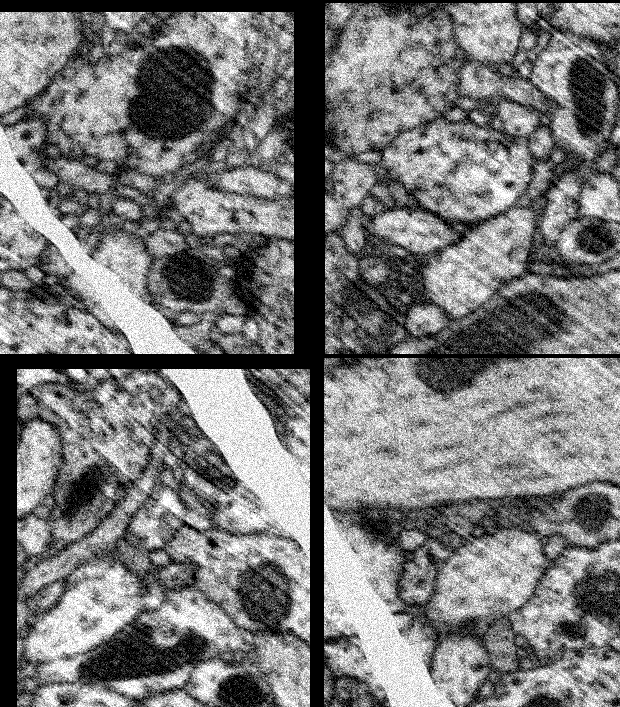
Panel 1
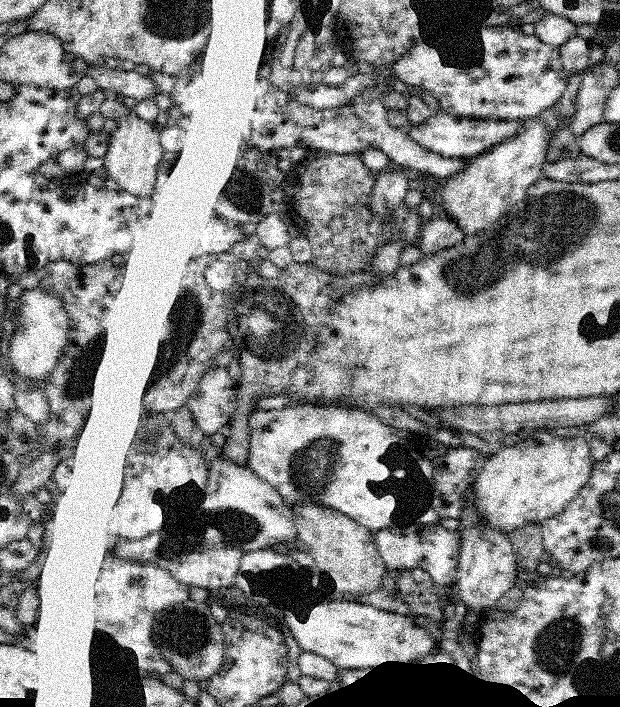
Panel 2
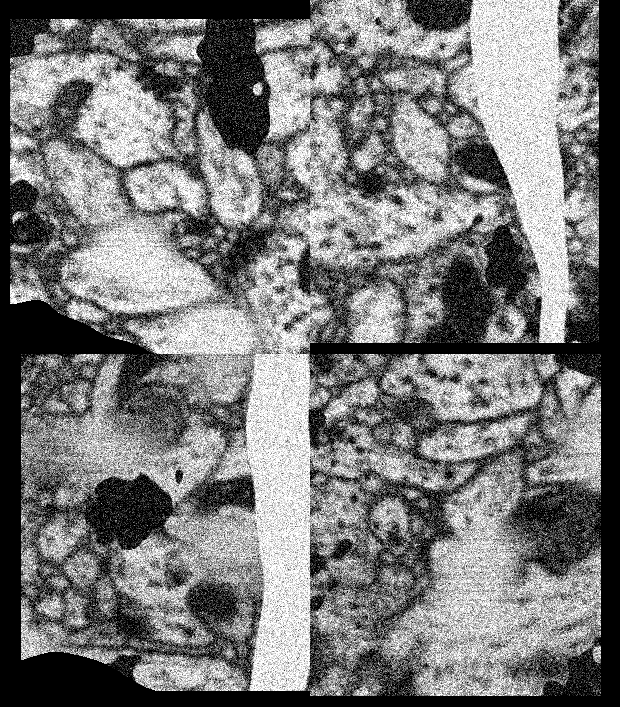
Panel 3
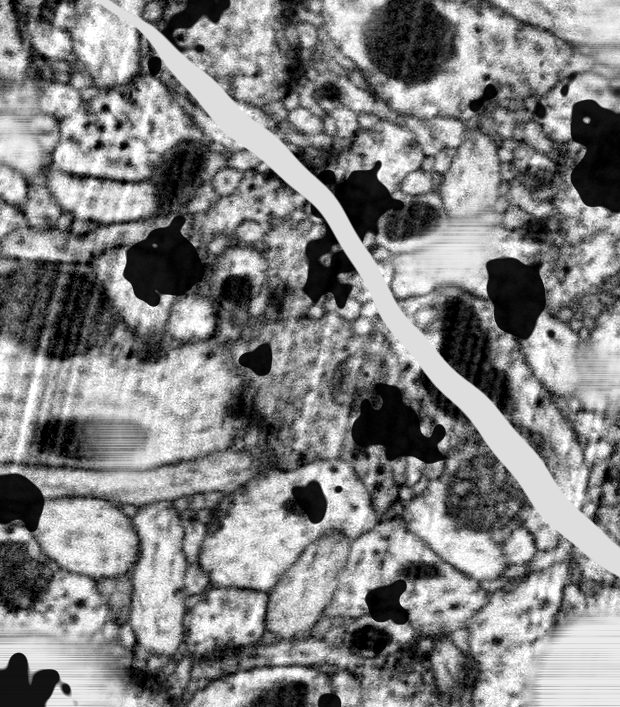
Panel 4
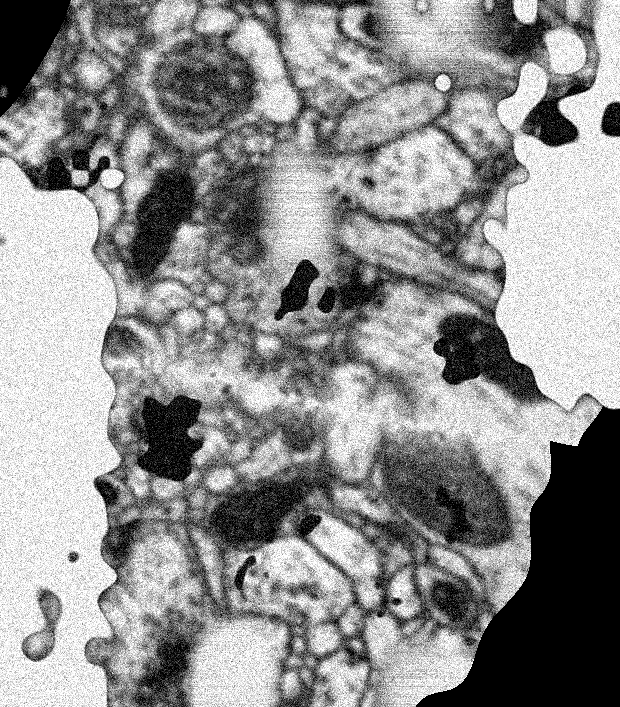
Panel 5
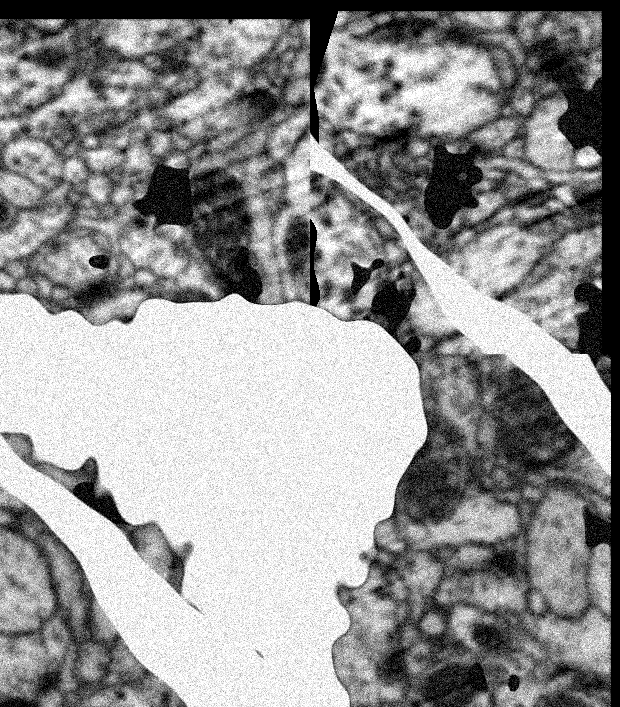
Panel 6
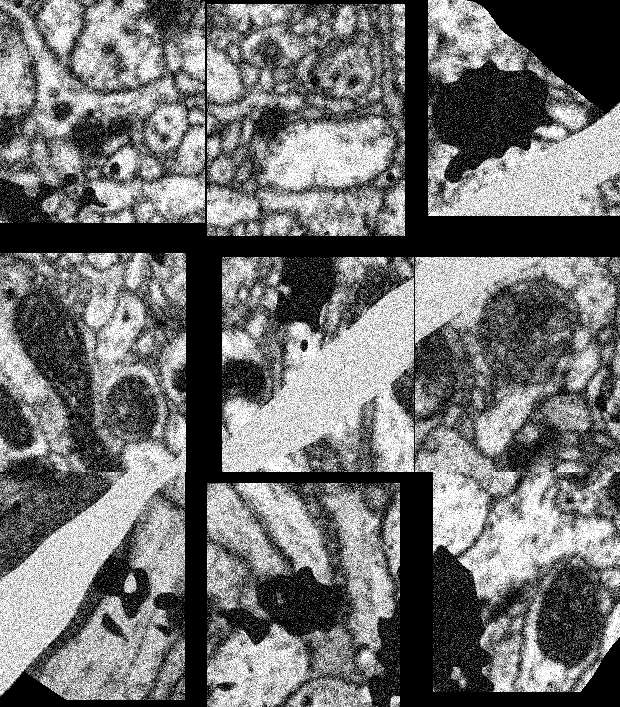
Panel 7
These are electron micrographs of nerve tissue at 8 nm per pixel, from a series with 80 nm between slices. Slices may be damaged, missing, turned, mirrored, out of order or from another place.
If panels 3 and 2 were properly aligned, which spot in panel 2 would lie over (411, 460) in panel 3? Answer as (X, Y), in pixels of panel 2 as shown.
(419, 145)

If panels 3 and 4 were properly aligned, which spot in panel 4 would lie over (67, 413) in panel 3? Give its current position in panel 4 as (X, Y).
(593, 452)

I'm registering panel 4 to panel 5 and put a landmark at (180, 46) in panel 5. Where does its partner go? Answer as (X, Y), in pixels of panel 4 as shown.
(524, 512)

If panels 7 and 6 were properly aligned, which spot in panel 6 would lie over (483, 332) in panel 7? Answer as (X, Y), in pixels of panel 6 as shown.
(455, 437)

